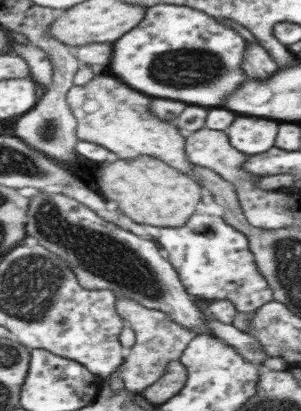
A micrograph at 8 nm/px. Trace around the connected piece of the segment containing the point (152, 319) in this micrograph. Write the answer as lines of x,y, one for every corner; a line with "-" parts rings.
122,297
118,299
118,313
128,321
128,325
136,333
136,342
126,351
125,363
113,375
119,375
124,381
124,389
131,393
141,394
151,384
155,384
165,373
172,361
181,361
189,343
200,329
191,329
182,325
169,315
155,309
145,307
133,298

